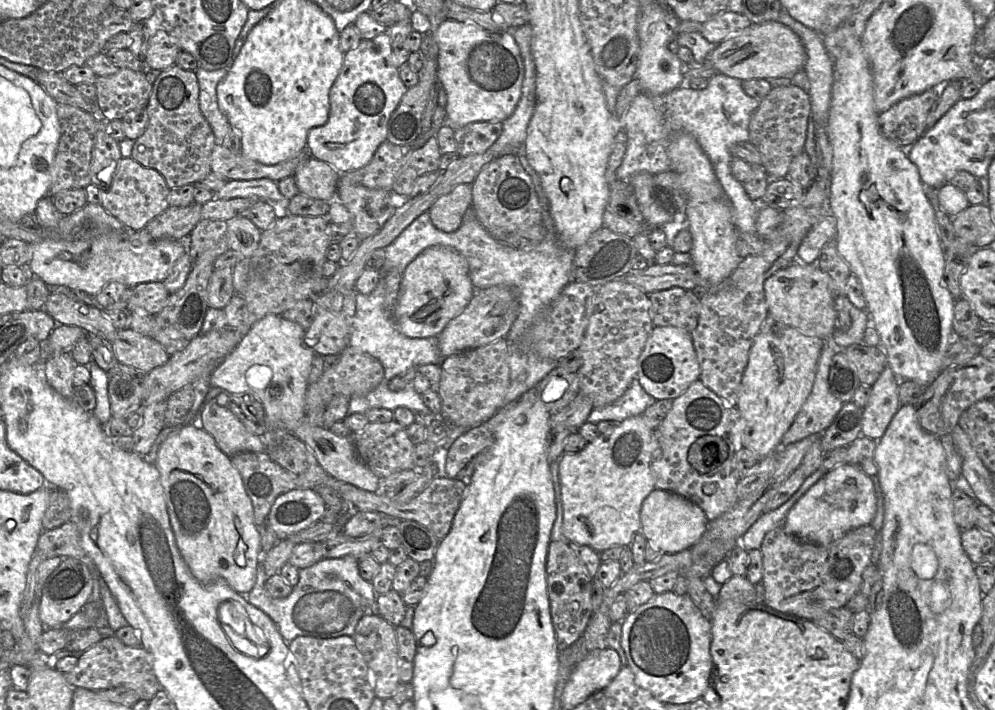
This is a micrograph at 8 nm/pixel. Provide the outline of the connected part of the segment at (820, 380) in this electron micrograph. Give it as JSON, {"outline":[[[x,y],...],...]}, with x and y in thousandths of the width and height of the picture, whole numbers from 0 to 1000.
{"outline":[[[829,479],[815,552],[787,613],[785,628],[791,628],[817,611],[826,611],[848,570],[835,554],[832,541],[835,508],[842,493],[845,492],[835,479]]]}

